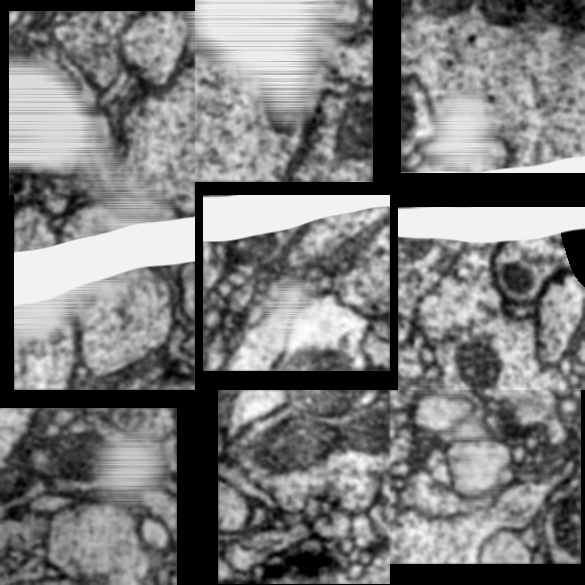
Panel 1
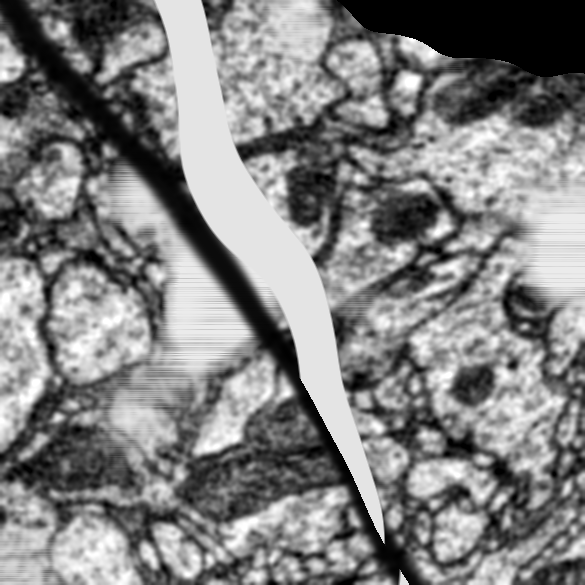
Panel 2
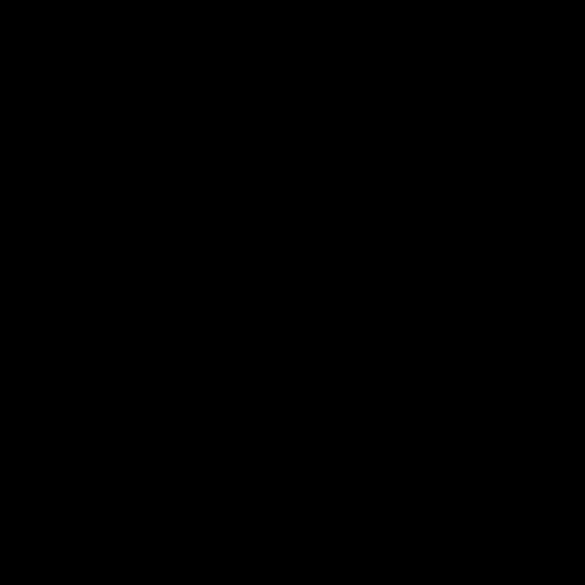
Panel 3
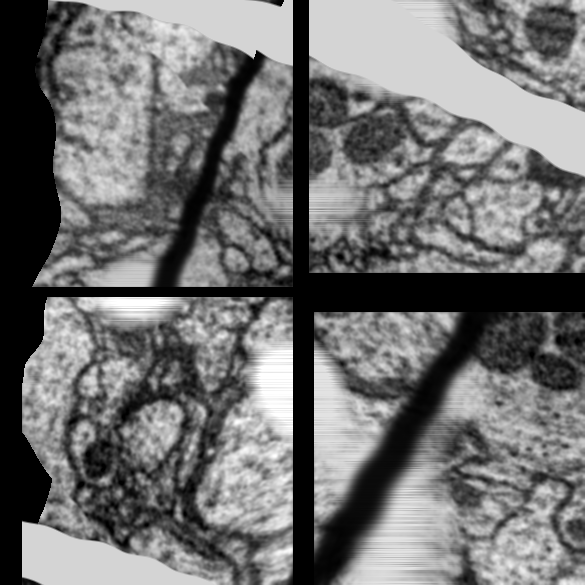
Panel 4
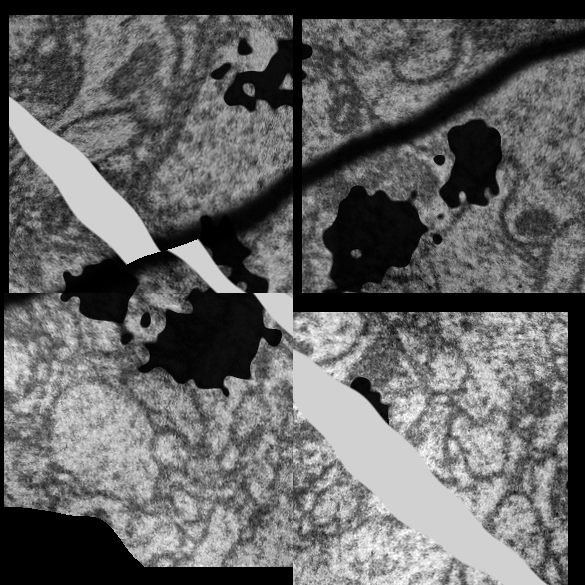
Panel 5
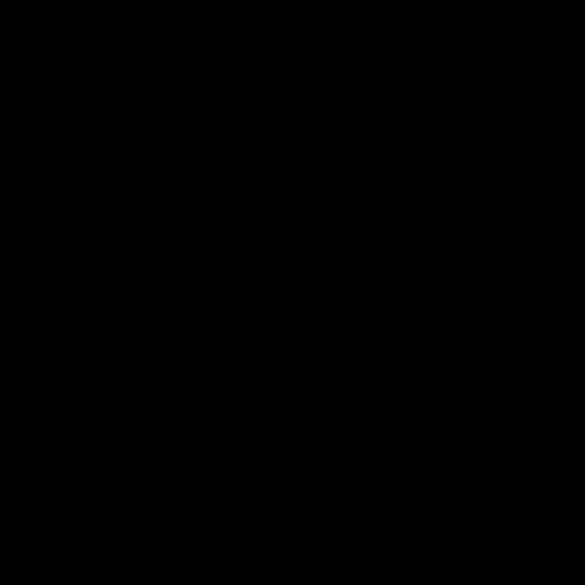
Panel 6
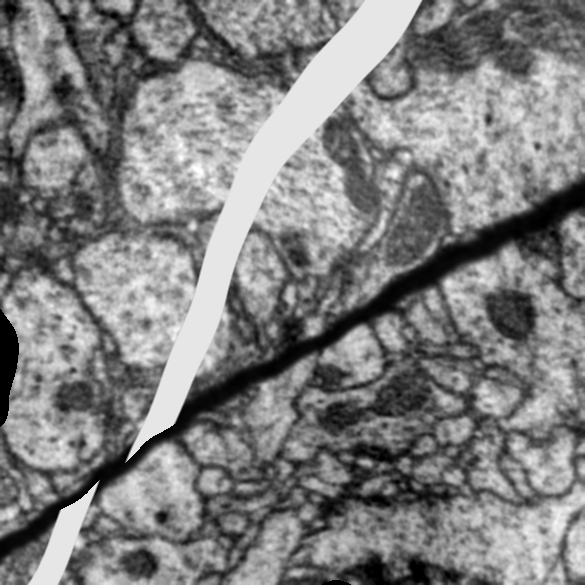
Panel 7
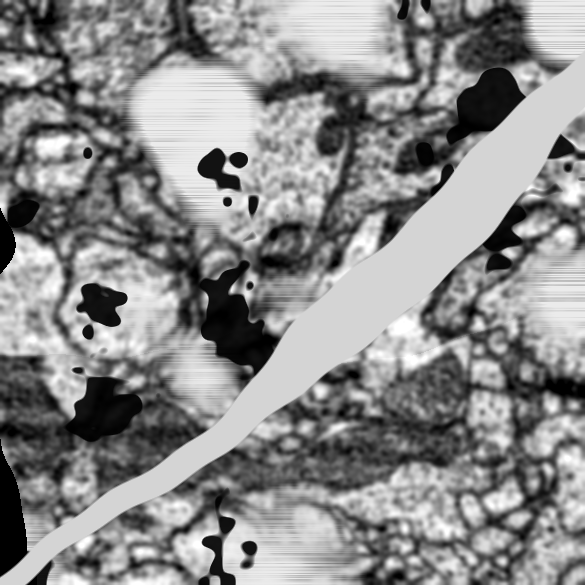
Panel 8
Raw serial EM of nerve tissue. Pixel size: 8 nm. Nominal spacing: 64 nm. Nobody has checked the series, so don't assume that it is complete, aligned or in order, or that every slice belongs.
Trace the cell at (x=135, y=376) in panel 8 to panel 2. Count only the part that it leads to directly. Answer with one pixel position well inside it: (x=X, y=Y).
(x=70, y=405)

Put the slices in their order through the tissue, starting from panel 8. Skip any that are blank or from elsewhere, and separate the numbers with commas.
8, 2, 1, 4, 7, 5

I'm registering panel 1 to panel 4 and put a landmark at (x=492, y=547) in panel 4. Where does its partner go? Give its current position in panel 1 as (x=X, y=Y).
(x=436, y=302)

